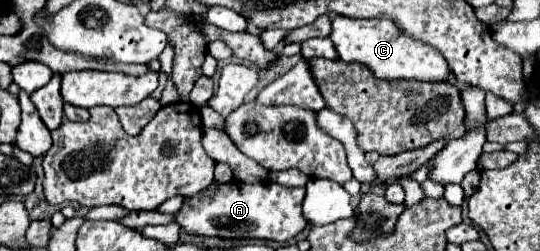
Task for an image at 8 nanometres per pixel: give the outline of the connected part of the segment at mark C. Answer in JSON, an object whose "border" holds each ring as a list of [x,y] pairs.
{"border":[[[335,16],[329,34],[337,54],[345,62],[361,62],[373,70],[377,78],[415,78],[415,80],[447,80],[449,68],[439,50],[429,44],[405,36],[393,22],[377,18],[345,18]]]}

